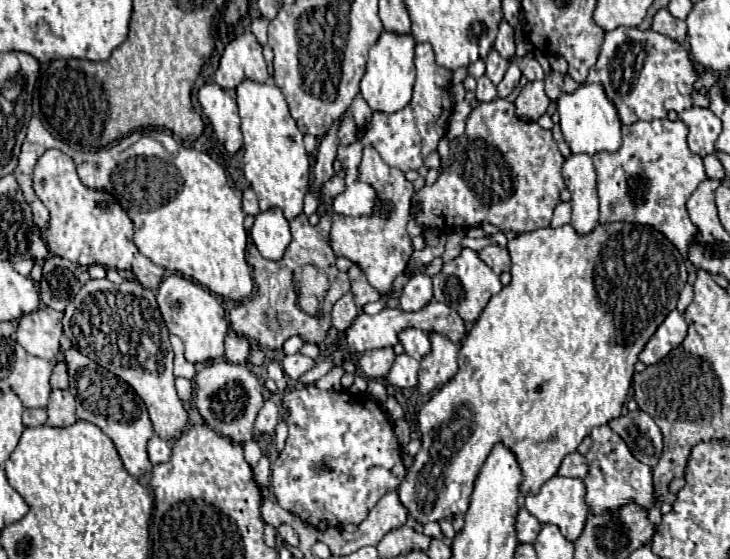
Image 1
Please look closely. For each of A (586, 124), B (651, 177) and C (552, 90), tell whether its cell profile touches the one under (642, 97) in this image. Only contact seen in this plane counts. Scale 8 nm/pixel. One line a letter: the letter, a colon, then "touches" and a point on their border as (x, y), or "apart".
A: touches (608, 99)
B: touches (644, 120)
C: apart

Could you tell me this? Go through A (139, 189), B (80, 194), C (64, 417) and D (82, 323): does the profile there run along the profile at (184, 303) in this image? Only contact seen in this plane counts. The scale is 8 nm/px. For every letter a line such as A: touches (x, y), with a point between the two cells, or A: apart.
A: touches (195, 282)
B: touches (160, 282)
C: apart
D: touches (161, 314)

